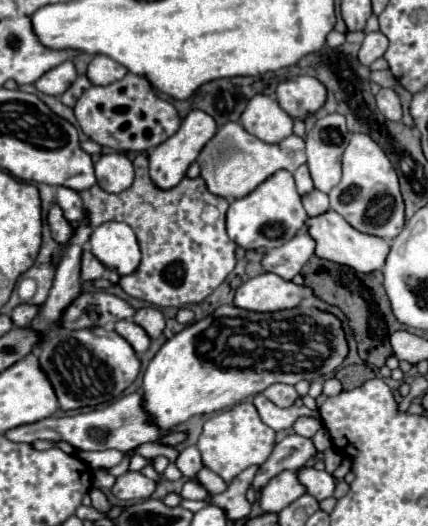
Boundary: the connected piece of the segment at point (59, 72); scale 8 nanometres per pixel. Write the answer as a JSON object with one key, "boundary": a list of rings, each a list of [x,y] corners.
{"boundary":[[[68,59],[68,61],[60,63],[58,67],[50,69],[48,73],[44,73],[34,85],[36,85],[36,89],[42,91],[42,93],[58,97],[58,95],[62,95],[62,93],[74,83],[76,77],[78,77],[78,75],[76,75],[74,63]]]}

